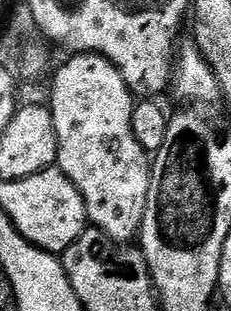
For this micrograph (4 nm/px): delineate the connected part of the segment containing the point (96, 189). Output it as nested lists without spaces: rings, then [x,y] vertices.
[[[81,53],[68,57],[71,58],[55,73],[55,82],[51,85],[51,101],[49,100],[53,123],[57,127],[57,168],[79,188],[88,222],[94,228],[109,235],[109,239],[114,241],[134,242],[138,238],[139,228],[143,225],[153,164],[141,143],[137,143],[137,135],[133,135],[136,98],[125,79],[121,79],[117,67],[109,63],[109,59],[100,57],[97,53]]]

